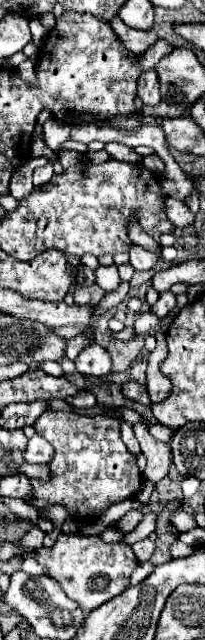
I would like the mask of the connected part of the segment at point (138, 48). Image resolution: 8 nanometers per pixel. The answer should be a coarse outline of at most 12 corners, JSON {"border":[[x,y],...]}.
{"border":[[119,17],[109,25],[121,45],[141,55],[159,39],[153,29],[131,29]]}

